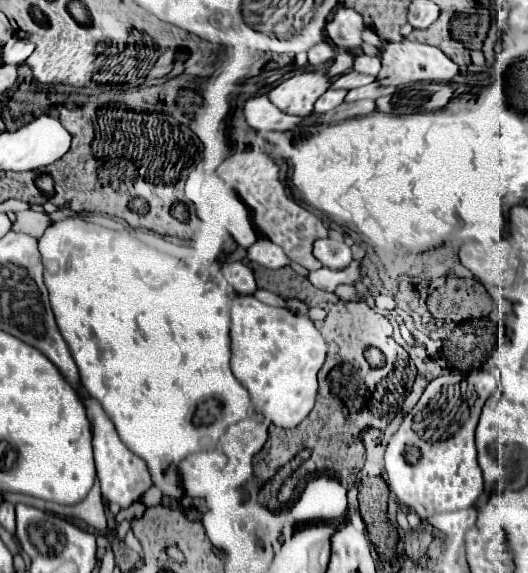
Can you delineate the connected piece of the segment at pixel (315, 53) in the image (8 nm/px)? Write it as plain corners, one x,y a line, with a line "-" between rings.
316,45
316,47
312,47
310,51
308,51
308,63
312,65
312,67
316,67
316,65
324,65
324,63
328,63
334,55
338,55
340,53
340,49
336,47
336,45

